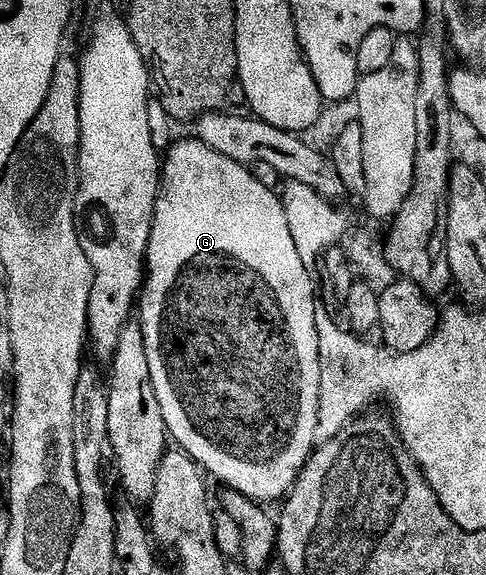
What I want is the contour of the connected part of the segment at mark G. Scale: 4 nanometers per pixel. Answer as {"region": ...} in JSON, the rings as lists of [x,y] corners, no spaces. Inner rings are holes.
{"region":[[[200,139],[179,141],[165,153],[161,165],[161,188],[159,198],[155,201],[155,218],[147,248],[145,280],[137,305],[137,317],[145,335],[145,352],[149,354],[149,375],[153,379],[153,391],[157,391],[157,403],[161,403],[161,415],[165,415],[170,440],[210,476],[212,473],[223,487],[235,489],[251,501],[282,502],[295,486],[300,471],[307,466],[307,460],[317,445],[315,436],[321,399],[321,359],[315,318],[317,298],[315,285],[311,281],[313,275],[305,269],[305,263],[297,253],[286,211],[276,190],[263,187],[248,166],[239,165],[233,159],[218,154]]]}

